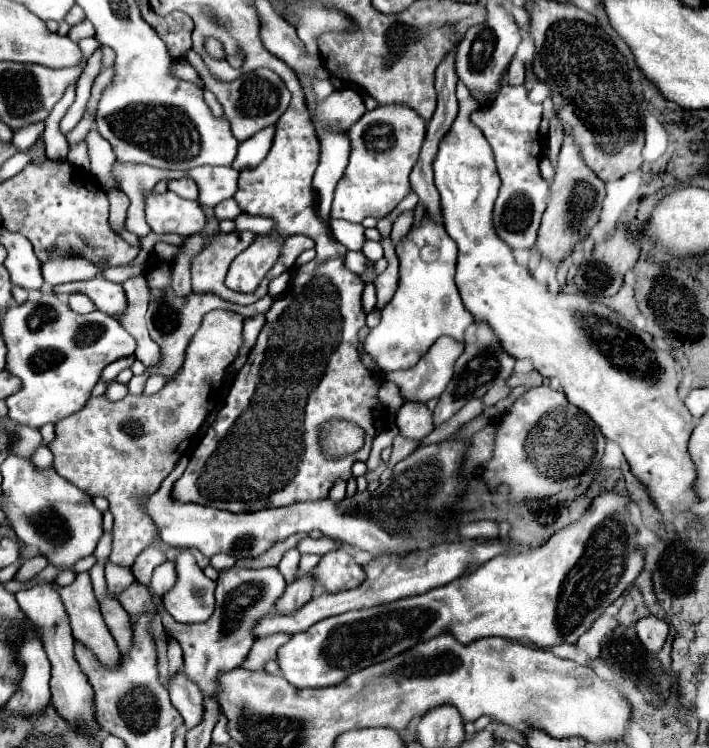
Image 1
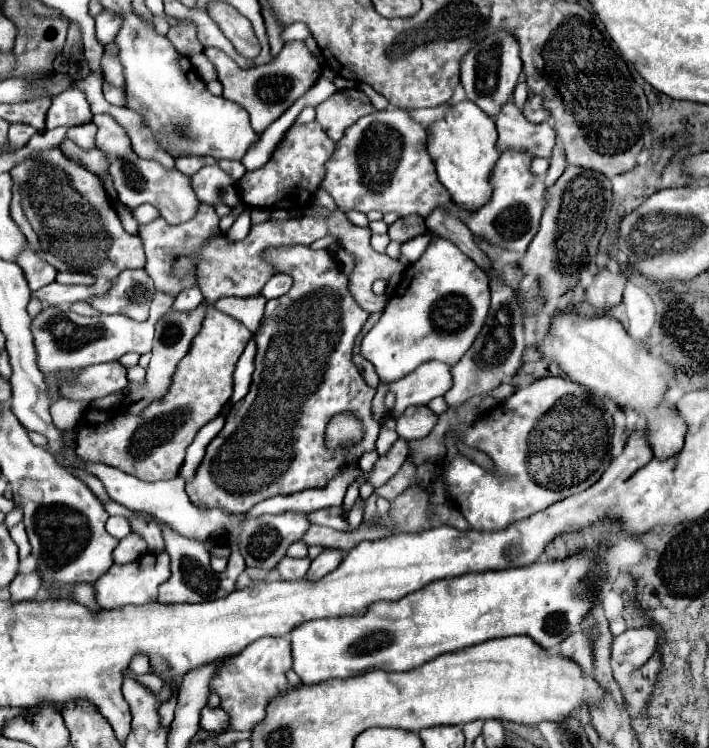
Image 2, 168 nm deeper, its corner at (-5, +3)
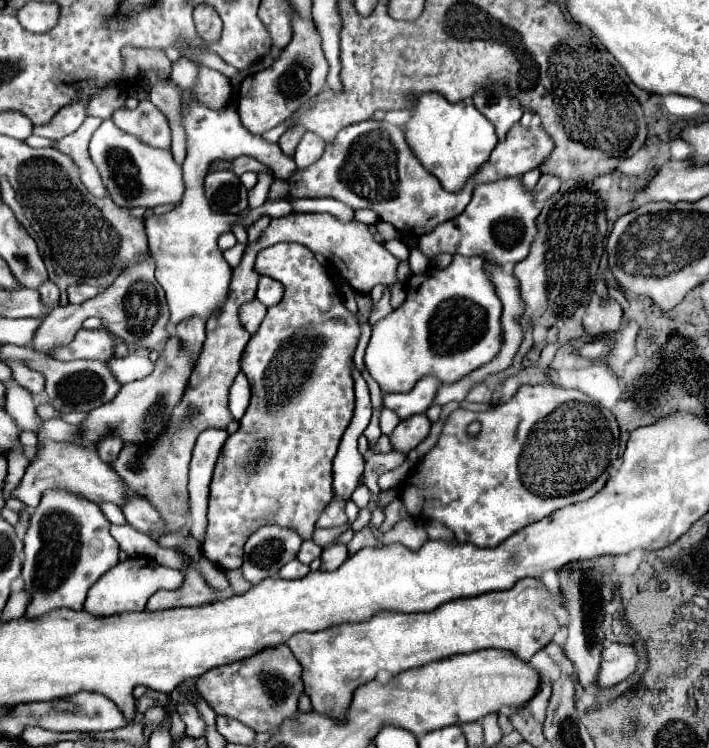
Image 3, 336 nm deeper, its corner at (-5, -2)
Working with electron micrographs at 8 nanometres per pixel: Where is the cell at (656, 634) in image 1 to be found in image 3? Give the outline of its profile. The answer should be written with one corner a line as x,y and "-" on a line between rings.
608,644
602,650
600,670
598,670
598,686
608,688
622,680
626,680
630,674
634,674
638,664
638,656
632,646
628,644

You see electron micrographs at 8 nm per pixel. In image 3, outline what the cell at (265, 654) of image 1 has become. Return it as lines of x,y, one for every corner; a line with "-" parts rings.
284,644
266,648
242,662
212,668
196,680
196,688
216,714
240,720
256,732
268,732
298,712
298,698
304,694
302,666

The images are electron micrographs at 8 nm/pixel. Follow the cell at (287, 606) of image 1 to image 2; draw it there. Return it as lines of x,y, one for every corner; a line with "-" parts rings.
326,549
326,551
322,551
312,561
312,565
310,565
308,573
306,573
306,579
312,579
312,581
322,579
330,571
334,571
340,565
340,561
342,561
342,551
338,551
338,549

